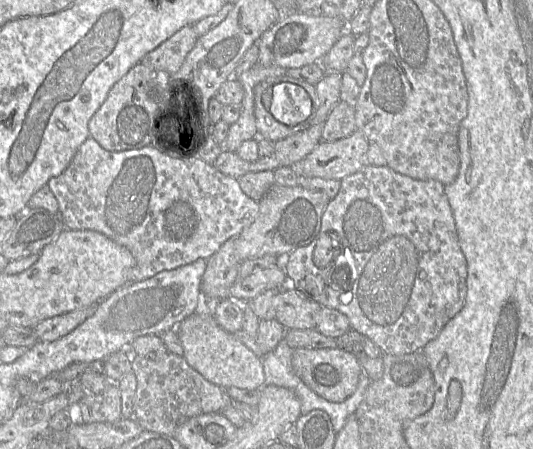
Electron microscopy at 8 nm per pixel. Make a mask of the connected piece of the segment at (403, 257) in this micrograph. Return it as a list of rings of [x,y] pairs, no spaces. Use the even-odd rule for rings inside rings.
[[[387,165],[365,166],[360,171],[343,178],[340,182],[340,189],[337,195],[325,207],[318,235],[310,244],[298,247],[289,253],[289,255],[282,258],[282,267],[287,275],[287,286],[296,288],[299,293],[318,302],[322,306],[339,310],[345,314],[350,321],[351,328],[370,338],[384,353],[408,354],[420,350],[429,341],[436,338],[447,322],[463,308],[467,293],[467,262],[459,246],[455,220],[445,194],[444,185],[436,180],[416,180],[410,178],[395,172]],[[328,232],[336,234],[340,241],[340,248],[335,251],[332,260],[339,255],[343,255],[343,258],[346,257],[347,264],[352,269],[352,285],[348,286],[345,284],[344,290],[333,289],[331,286],[335,286],[335,282],[332,280],[330,283],[326,278],[329,270],[321,269],[313,263],[313,252],[319,237],[323,237]]]

